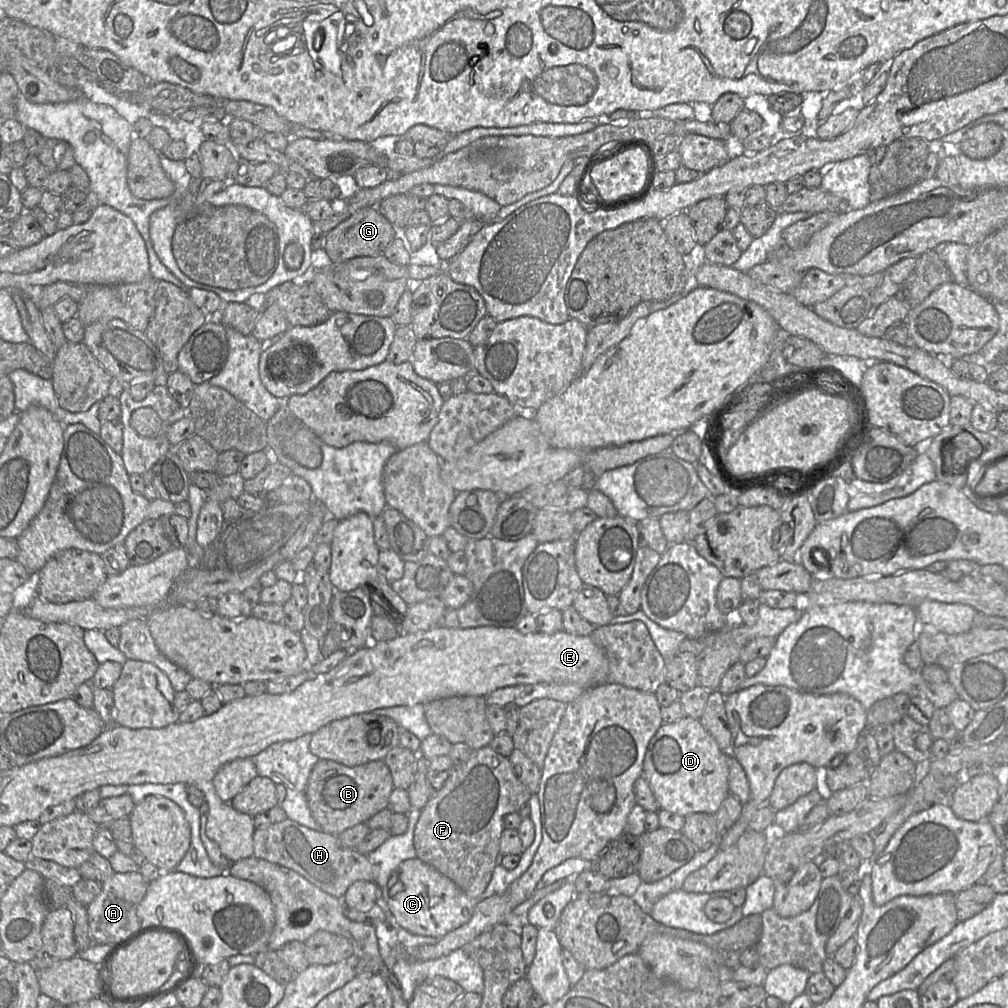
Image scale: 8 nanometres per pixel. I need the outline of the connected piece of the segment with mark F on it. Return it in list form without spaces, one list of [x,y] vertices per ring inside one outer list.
[[[489,746],[473,750],[465,763],[455,766],[443,788],[421,810],[413,839],[416,858],[451,879],[469,898],[479,898],[497,865],[504,817],[518,813],[531,795],[517,778],[508,757]]]

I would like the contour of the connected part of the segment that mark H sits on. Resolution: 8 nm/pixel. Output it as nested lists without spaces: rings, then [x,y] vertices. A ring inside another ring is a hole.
[[[289,818],[266,827],[256,829],[253,835],[253,845],[253,855],[255,857],[294,870],[322,891],[338,899],[343,899],[347,889],[354,882],[359,880],[375,881],[377,878],[378,866],[372,864],[367,858],[367,855],[359,853],[354,848],[346,848],[342,846],[337,836],[312,830],[293,820],[290,820]]]

